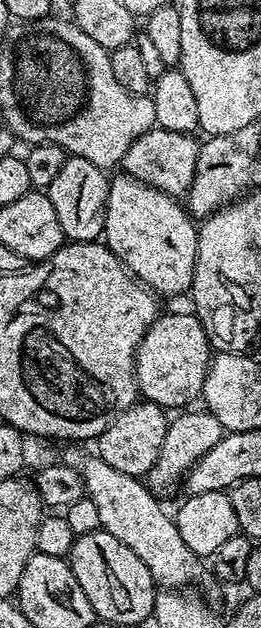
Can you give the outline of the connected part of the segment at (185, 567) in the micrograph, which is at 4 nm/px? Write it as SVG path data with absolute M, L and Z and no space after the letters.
M69 446L63 456L63 463L74 468L83 478L85 495L91 502L95 502L99 510L101 528L107 534L119 538L127 550L131 550L143 561L143 566L151 570L154 585L165 590L185 590L189 584L197 584L201 575L207 572L203 565L202 557L196 556L183 542L177 529L176 519L165 513L165 508L160 499L149 491L148 487L138 477L123 474L123 470L115 470L115 466L107 466L101 457L96 454L88 456L80 452L80 447Z

